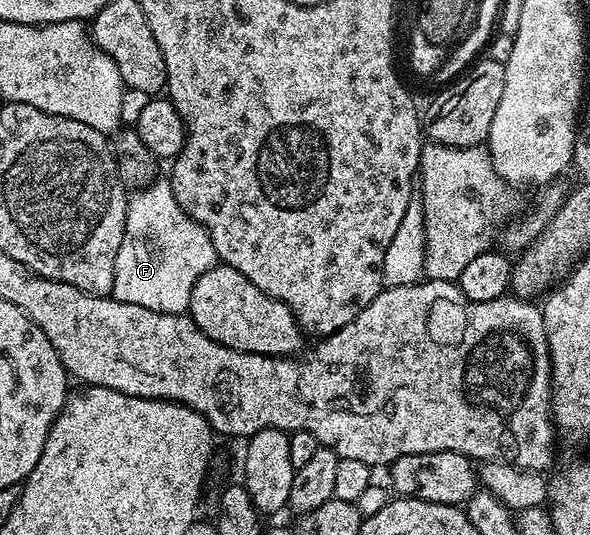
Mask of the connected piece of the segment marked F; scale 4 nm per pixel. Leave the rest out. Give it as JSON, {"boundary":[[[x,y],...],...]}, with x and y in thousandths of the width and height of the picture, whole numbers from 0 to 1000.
{"boundary":[[[264,335],[263,342],[254,344],[251,351],[231,357],[215,378],[215,428],[208,439],[205,452],[205,467],[198,467],[198,490],[192,505],[192,535],[186,542],[190,561],[205,564],[207,568],[224,568],[225,572],[246,572],[246,579],[266,579],[280,587],[310,587],[322,578],[324,572],[324,544],[327,535],[344,512],[364,499],[368,480],[364,477],[364,462],[354,445],[354,437],[347,430],[347,422],[341,422],[332,411],[324,411],[314,400],[314,393],[307,393],[307,385],[300,378],[300,370],[293,363],[288,342],[281,335]]]}

